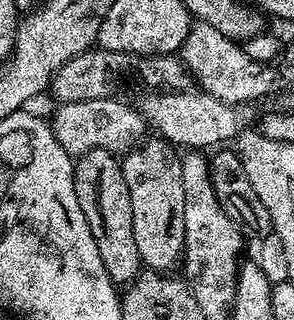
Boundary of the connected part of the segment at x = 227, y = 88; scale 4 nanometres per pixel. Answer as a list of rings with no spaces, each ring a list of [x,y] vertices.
[[[202,22],[192,23],[181,49],[181,59],[194,83],[196,80],[202,91],[226,104],[254,105],[255,100],[269,95],[275,88],[275,68],[270,63],[259,64],[249,58],[236,41],[225,38],[221,30],[213,30],[213,26]]]

